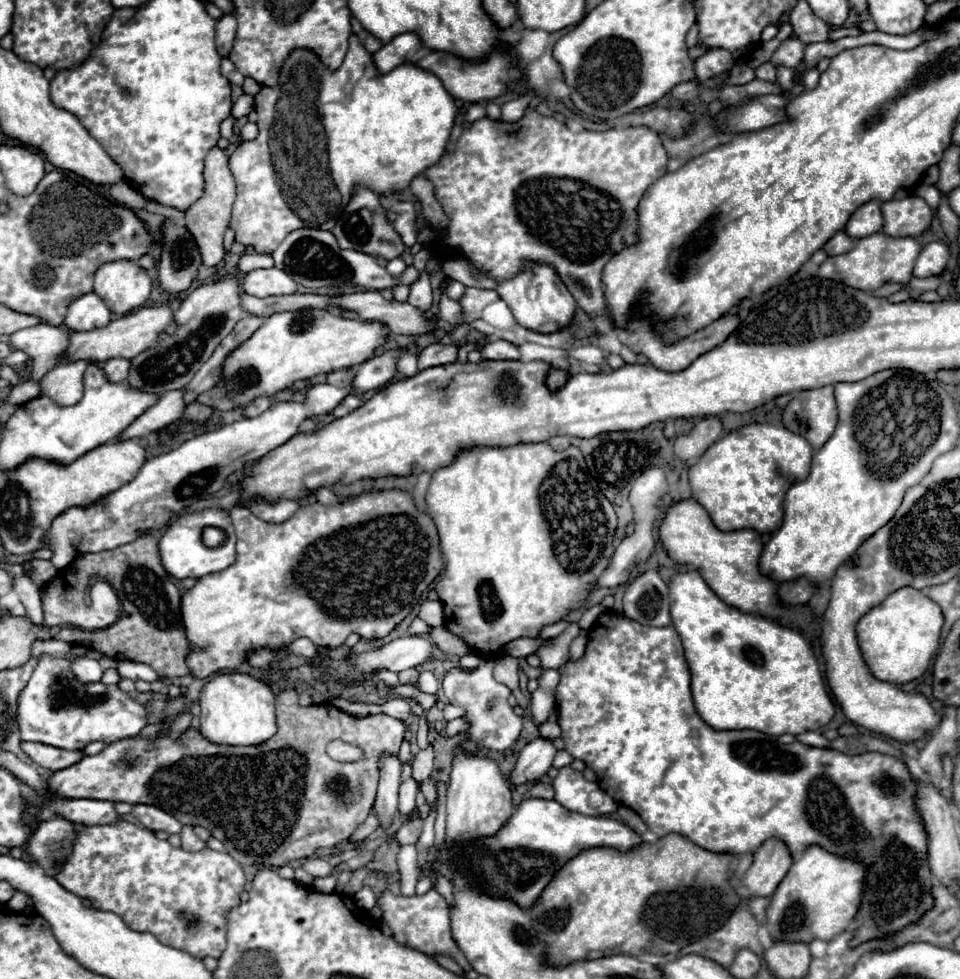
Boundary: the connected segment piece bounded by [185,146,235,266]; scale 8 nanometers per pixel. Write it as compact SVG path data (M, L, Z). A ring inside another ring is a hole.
M213 146L205 158L205 168L203 168L203 178L205 178L205 188L203 194L197 202L193 202L187 210L185 210L185 222L187 222L187 230L191 232L191 236L195 238L203 264L205 266L215 266L223 260L225 256L225 248L223 248L223 234L229 226L229 218L231 218L231 206L235 200L235 180L231 176L231 170L227 166L227 156L219 146Z

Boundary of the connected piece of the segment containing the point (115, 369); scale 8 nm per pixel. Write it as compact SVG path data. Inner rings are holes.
M111 358L111 360L105 362L103 370L107 372L109 380L125 380L127 374L129 374L129 366L131 364L125 358Z

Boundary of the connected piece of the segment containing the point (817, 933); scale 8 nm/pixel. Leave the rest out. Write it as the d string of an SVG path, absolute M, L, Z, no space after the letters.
M821 846L805 848L771 896L767 910L773 940L831 940L857 916L865 888L867 866L857 858L837 856Z

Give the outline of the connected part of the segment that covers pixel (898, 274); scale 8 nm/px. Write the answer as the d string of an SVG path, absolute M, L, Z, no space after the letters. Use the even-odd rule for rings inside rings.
M883 232L871 234L867 238L855 240L855 246L851 252L845 252L843 256L831 256L819 266L819 276L829 278L829 280L839 280L851 288L869 292L877 290L879 286L887 282L901 282L907 284L909 278L913 276L913 264L921 252L921 244L917 238L905 236L905 238L893 238Z

